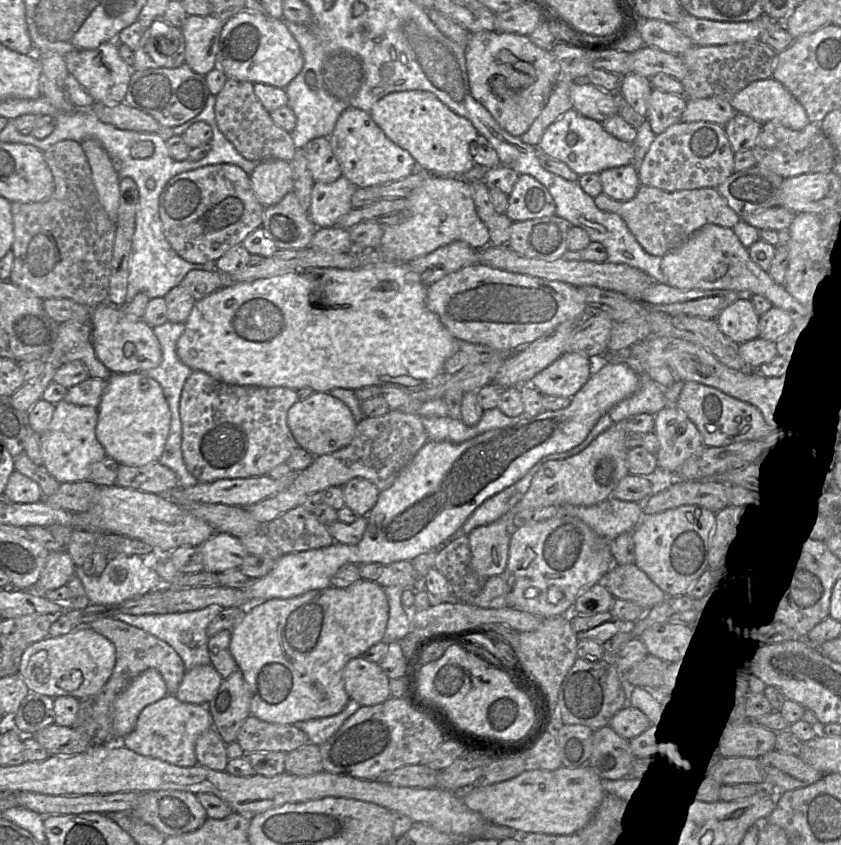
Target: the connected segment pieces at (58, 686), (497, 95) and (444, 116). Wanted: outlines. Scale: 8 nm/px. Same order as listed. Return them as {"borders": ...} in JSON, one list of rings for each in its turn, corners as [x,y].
{"borders":[[[[88,625],[67,634],[46,638],[31,644],[23,652],[18,675],[30,692],[53,699],[72,696],[84,700],[98,693],[110,678],[116,663],[113,643]]],[[[470,33],[465,60],[471,95],[515,137],[520,137],[530,128],[561,78],[560,65],[551,51],[536,46],[528,36],[514,33]]],[[[429,91],[392,92],[378,100],[370,116],[383,133],[414,158],[417,169],[440,177],[460,177],[475,164],[469,145],[478,135],[470,121],[457,115]]]]}

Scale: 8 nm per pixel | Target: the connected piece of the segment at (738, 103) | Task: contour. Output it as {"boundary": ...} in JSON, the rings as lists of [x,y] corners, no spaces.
{"boundary":[[[772,77],[753,81],[736,93],[729,103],[738,113],[760,124],[773,121],[792,130],[801,130],[810,123],[804,107]]]}

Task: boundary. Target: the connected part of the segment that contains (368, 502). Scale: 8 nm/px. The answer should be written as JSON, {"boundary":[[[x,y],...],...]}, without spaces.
{"boundary":[[[353,478],[343,487],[345,505],[359,516],[366,516],[377,503],[379,489],[369,480]]]}

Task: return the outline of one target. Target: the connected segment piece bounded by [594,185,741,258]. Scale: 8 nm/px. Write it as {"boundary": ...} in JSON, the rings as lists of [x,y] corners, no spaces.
{"boundary":[[[641,185],[631,200],[617,201],[602,192],[594,198],[594,202],[600,210],[618,214],[642,248],[650,255],[661,258],[704,225],[733,228],[741,219],[717,188],[712,187],[665,191]]]}

